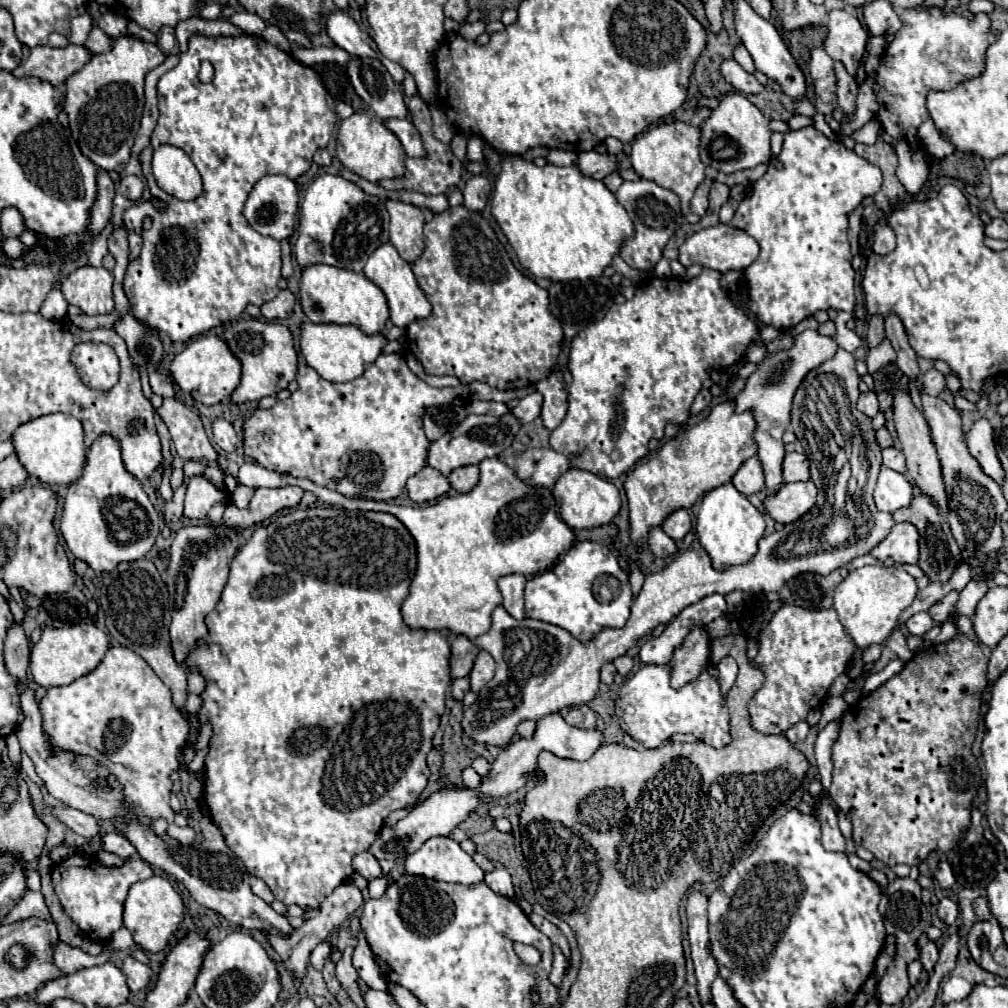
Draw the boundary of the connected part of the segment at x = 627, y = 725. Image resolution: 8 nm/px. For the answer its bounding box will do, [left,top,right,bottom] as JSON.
[616,664,730,748]

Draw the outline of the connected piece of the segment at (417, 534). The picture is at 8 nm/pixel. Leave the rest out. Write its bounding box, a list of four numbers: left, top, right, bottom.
[236,458,576,638]

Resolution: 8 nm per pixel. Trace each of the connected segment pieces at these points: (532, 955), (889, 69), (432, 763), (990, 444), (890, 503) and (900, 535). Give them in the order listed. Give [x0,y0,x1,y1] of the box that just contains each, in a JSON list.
[[514,943,541,966],[874,8,990,194],[428,748,442,780],[966,418,1004,482],[874,466,912,512],[872,522,920,564]]

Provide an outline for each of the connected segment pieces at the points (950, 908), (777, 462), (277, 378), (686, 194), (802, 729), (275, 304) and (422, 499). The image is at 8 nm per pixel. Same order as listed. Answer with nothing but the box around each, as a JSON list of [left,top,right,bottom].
[[938,898,958,924],[736,330,838,494],[222,318,298,402],[630,122,706,214],[784,720,810,744],[260,290,294,320],[408,466,450,504]]

